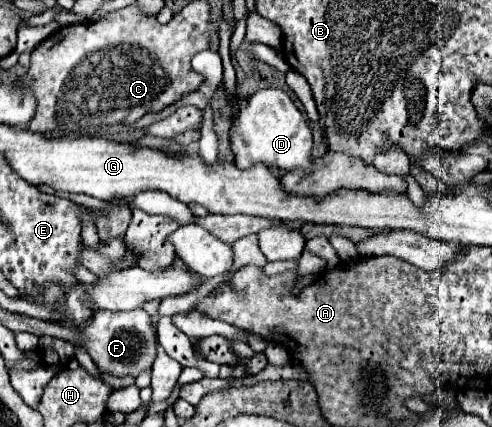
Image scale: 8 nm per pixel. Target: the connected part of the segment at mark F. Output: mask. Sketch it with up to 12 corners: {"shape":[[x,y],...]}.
{"shape":[[144,309],[96,311],[82,347],[114,375],[156,359]]}

